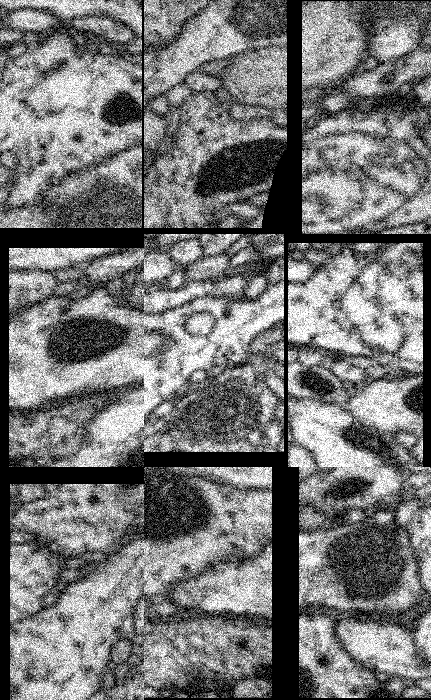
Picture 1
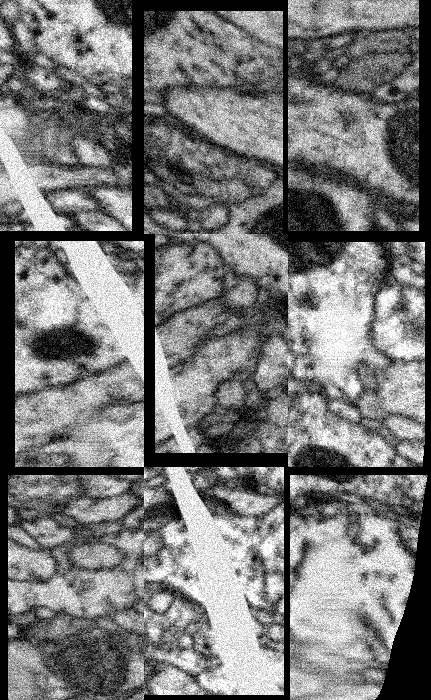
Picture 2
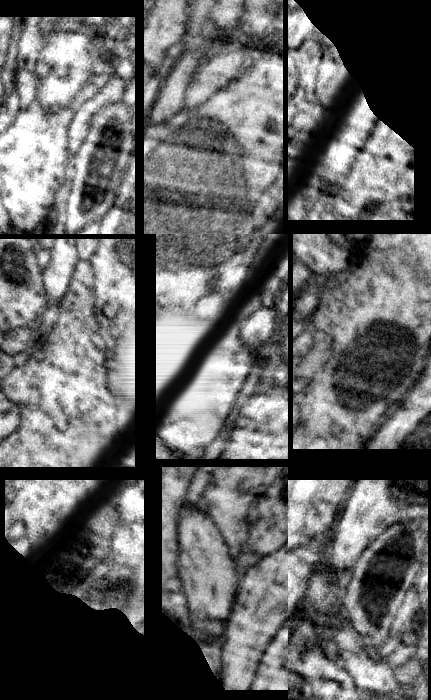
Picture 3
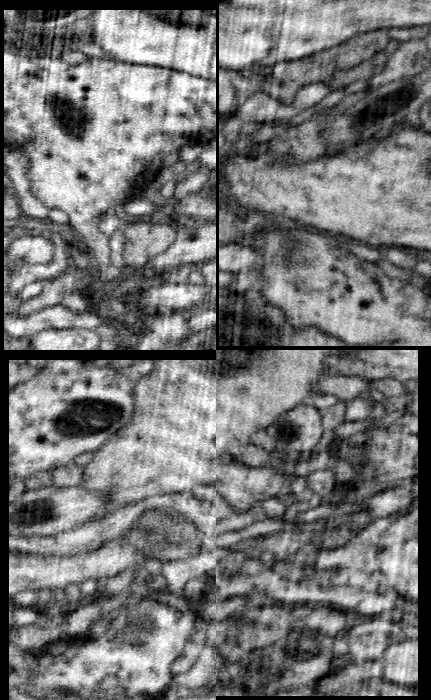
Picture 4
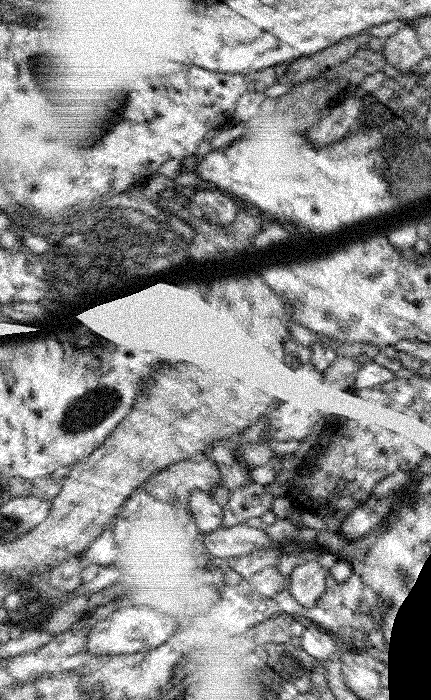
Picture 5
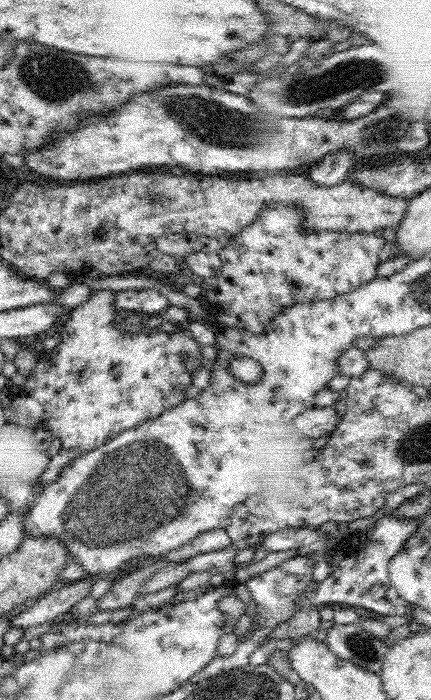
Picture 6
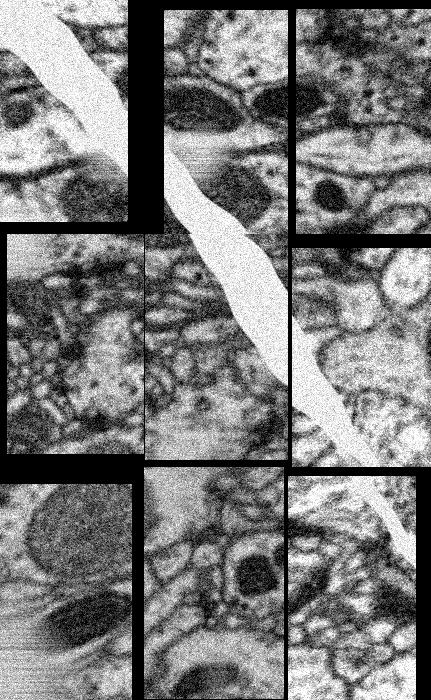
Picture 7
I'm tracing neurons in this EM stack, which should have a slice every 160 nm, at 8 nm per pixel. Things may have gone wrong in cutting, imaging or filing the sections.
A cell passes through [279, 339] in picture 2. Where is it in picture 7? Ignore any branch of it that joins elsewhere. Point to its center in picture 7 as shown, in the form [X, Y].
[305, 449]

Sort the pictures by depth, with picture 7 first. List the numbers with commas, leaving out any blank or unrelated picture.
7, 3, 6, 1, 2, 5, 4

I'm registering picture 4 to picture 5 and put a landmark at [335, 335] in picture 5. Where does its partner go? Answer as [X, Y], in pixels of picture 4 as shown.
[335, 370]

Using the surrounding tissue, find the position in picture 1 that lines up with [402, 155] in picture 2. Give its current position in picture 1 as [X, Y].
[362, 590]

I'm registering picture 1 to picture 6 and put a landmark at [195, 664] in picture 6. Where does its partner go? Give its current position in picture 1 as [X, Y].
[170, 379]

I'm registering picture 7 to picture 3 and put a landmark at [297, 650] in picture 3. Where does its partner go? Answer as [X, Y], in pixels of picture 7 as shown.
[410, 106]

